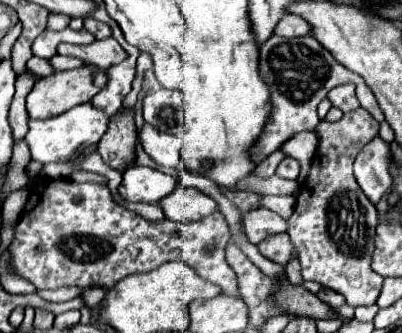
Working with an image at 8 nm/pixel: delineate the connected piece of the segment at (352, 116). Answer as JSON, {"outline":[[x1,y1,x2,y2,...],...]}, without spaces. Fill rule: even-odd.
{"outline":[[355,109,345,113,337,123,325,123,321,121,317,127,319,133,319,147,317,155,311,165,311,175,301,187,301,193,297,197,295,211,289,219,289,237,291,243,297,247,297,255,301,261,301,271,303,279,321,283,337,293,341,293,349,305,359,307,359,305,373,305,381,293,381,283,383,277,373,273,371,269,371,253,373,253,373,243,375,243,375,227,377,227,377,209,365,195,361,195,361,189,357,187,357,181,353,179,353,161,357,153,367,145,373,137,379,133,379,123,365,111,365,109]]}

